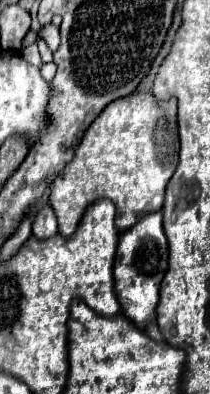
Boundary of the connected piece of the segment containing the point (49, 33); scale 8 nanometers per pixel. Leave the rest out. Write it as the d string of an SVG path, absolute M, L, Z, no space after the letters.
M54 24L42 26L42 28L38 30L38 36L46 42L46 46L48 46L50 50L56 50L58 44L60 44L60 32L58 32L58 28L56 28Z

